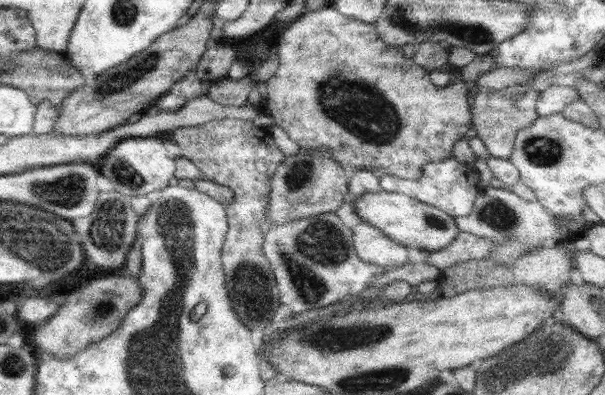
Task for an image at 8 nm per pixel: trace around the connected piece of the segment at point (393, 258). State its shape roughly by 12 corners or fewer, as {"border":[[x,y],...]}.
{"border":[[372,224],[354,226],[362,261],[384,268],[409,262],[406,246]]}

